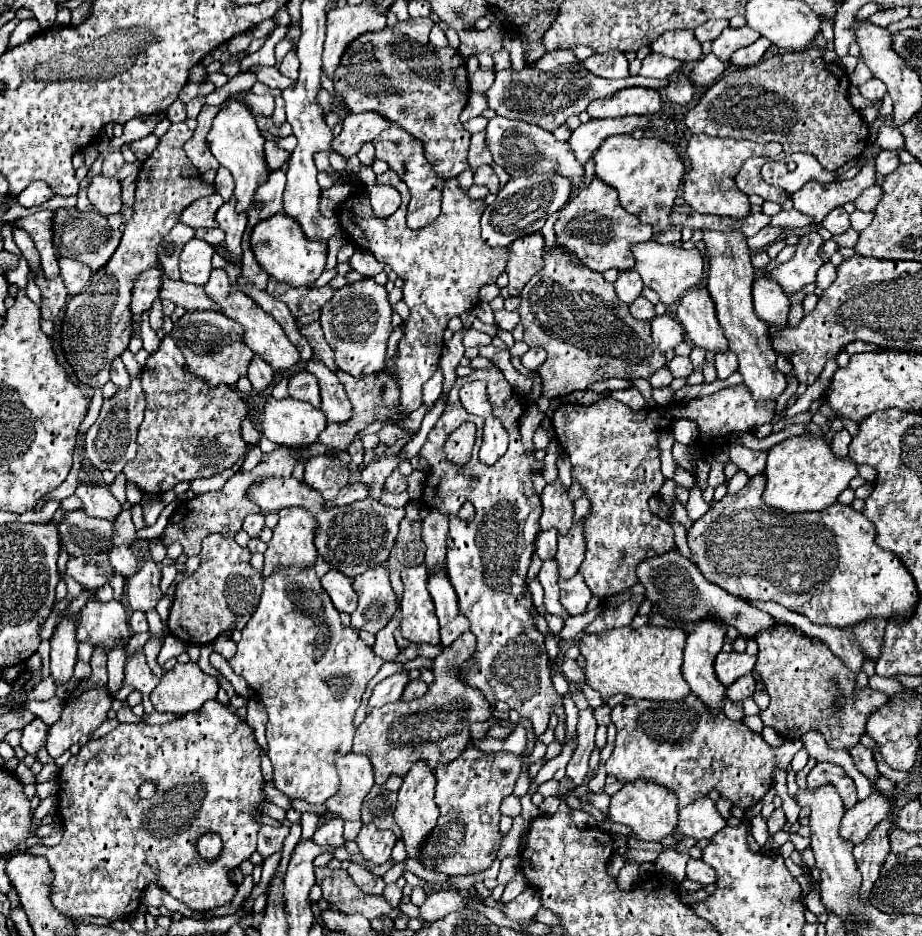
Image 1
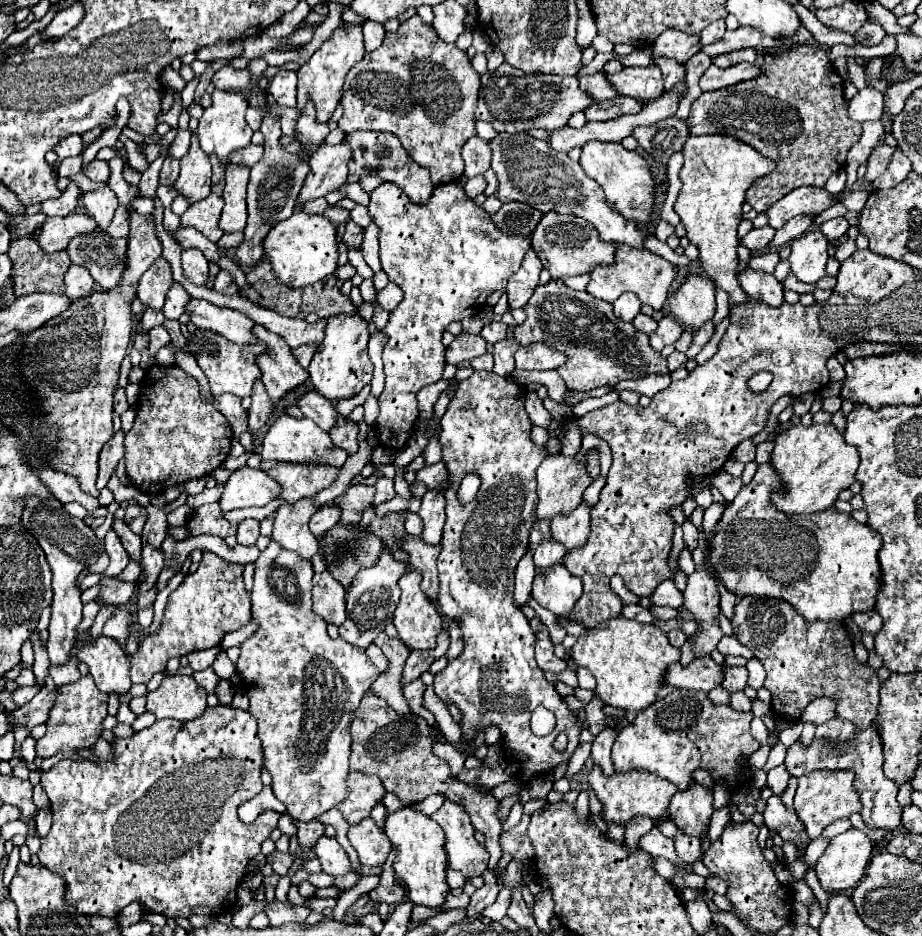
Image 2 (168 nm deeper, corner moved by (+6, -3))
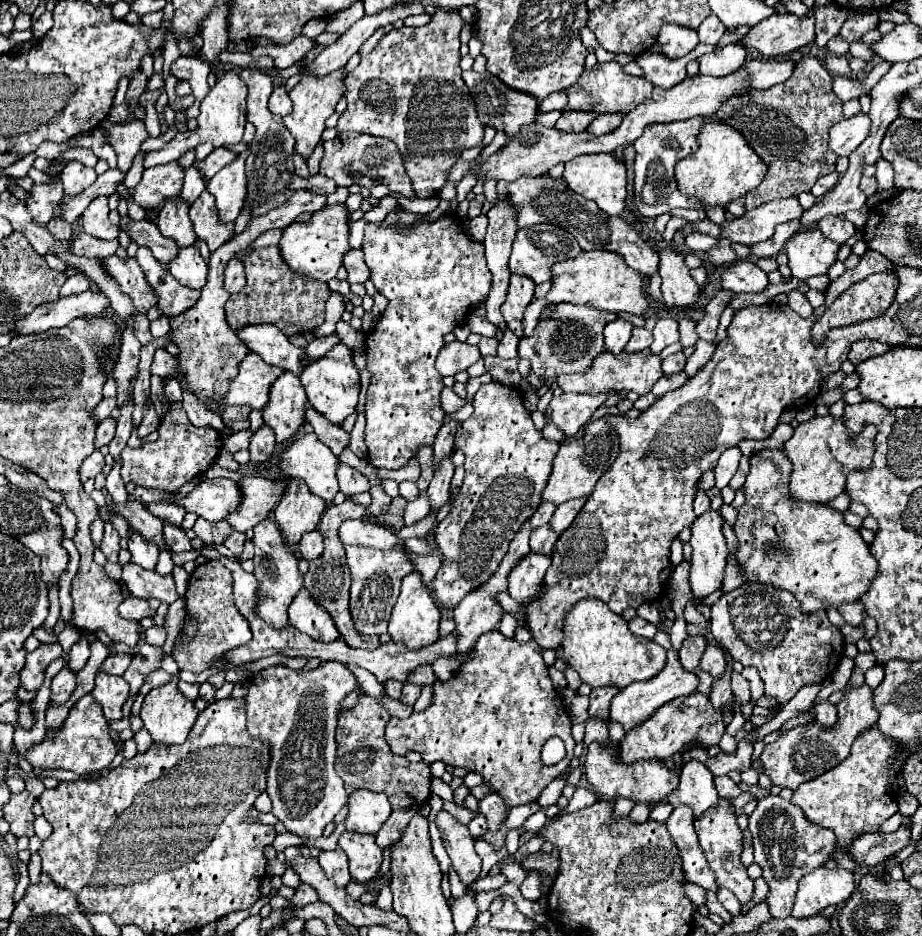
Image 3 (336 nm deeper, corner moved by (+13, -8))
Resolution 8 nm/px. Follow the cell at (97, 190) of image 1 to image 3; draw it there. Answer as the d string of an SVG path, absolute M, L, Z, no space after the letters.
M97 197L89 203L89 207L85 209L85 213L81 215L81 223L83 223L83 231L99 237L99 239L117 239L117 227L109 221L109 205L107 205L107 197Z

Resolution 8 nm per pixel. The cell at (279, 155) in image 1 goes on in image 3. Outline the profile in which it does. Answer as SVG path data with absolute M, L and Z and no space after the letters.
M219 147L219 149L213 149L213 153L205 161L195 163L195 167L201 171L203 179L211 179L219 169L223 169L225 165L229 165L231 161L235 161L235 157L237 157L235 151Z

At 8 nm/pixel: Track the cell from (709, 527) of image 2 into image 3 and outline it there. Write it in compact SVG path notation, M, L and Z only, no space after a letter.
M707 511L703 515L699 515L693 525L691 525L691 573L689 573L689 585L693 591L693 597L699 601L707 595L711 595L713 591L717 591L721 587L723 581L723 573L725 573L725 563L727 563L727 543L725 537L721 533L721 525L723 525L723 517L719 515L719 511Z

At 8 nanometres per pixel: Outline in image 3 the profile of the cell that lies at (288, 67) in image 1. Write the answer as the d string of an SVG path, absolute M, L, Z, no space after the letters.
M277 85L269 97L269 111L283 117L283 115L291 113L291 107L293 107L293 103L289 101L289 93L287 93L285 85Z

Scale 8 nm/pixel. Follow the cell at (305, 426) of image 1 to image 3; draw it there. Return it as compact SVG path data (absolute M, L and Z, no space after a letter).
M303 433L281 449L277 453L277 467L289 477L305 481L309 491L325 501L331 501L339 491L335 477L337 457L327 445L321 445L315 433Z

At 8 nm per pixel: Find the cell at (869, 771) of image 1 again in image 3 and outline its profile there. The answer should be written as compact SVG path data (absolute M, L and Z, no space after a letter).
M821 701L815 705L815 721L819 725L825 725L827 729L837 723L837 707L829 701Z

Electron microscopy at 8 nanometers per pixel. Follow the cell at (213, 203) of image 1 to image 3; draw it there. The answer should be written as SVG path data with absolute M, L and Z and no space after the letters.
M207 189L191 205L191 221L197 239L205 241L211 251L215 251L233 237L233 223L229 225L219 223L213 195Z

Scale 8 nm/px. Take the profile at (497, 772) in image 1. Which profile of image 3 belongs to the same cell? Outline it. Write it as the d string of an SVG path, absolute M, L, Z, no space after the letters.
M439 811L435 817L435 825L441 831L447 855L453 863L453 869L457 871L459 879L469 885L481 875L481 859L473 849L473 837L465 825L461 825L453 815L447 811Z

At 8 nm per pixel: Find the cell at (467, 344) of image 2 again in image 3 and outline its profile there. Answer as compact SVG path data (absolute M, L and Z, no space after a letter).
M453 341L441 347L435 365L437 365L437 371L445 377L445 375L455 375L459 371L469 369L479 359L481 359L481 353L477 353L477 345Z

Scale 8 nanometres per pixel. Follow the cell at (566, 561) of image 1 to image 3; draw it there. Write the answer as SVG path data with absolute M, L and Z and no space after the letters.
M581 497L581 499L571 499L571 501L565 501L565 503L557 505L557 509L555 509L555 513L553 513L551 521L549 521L551 529L553 529L557 535L561 535L561 533L573 523L573 519L577 517L577 513L579 513L581 507L585 505L585 501L587 501L587 499Z

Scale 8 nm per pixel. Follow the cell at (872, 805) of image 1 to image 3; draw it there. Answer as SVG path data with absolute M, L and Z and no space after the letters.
M815 869L799 881L797 899L793 905L793 917L811 917L829 905L839 905L855 891L855 877L851 871L835 869Z

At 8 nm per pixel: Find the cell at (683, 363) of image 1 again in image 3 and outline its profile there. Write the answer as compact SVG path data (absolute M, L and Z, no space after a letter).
M683 353L669 355L667 359L663 359L663 373L667 373L667 375L671 375L671 373L681 373L685 361L687 361L687 357L685 357Z

